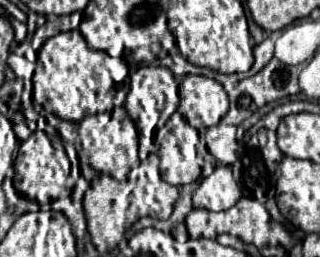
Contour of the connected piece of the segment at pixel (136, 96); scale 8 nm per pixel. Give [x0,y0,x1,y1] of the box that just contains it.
[125,65,179,160]

